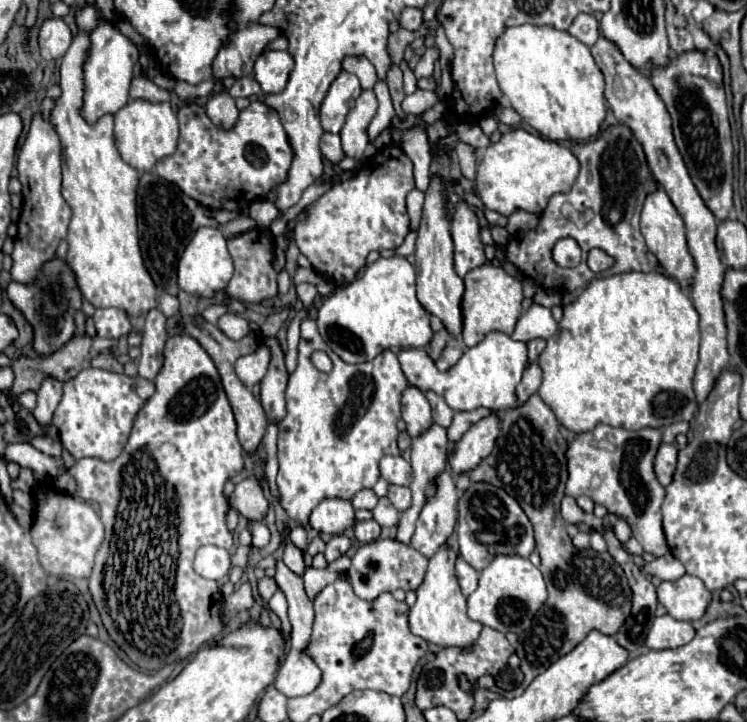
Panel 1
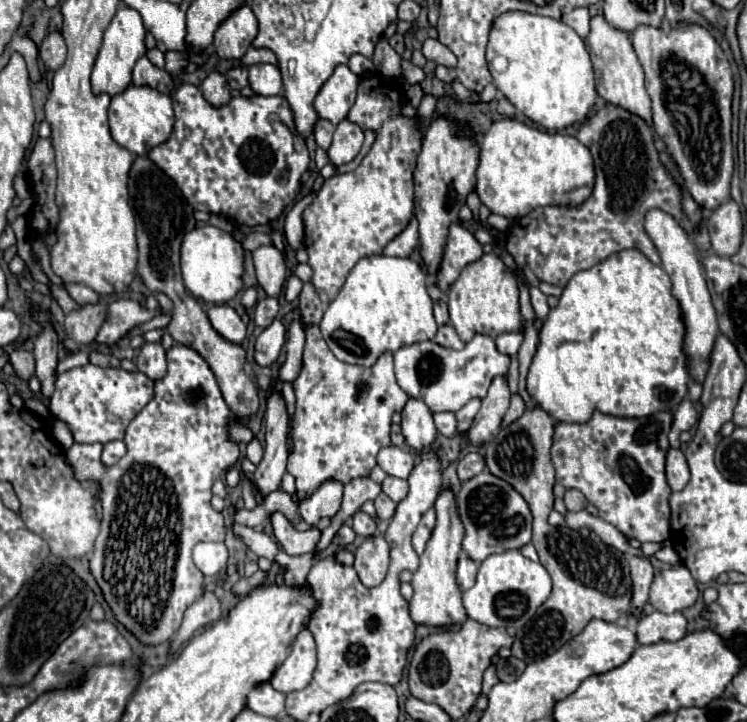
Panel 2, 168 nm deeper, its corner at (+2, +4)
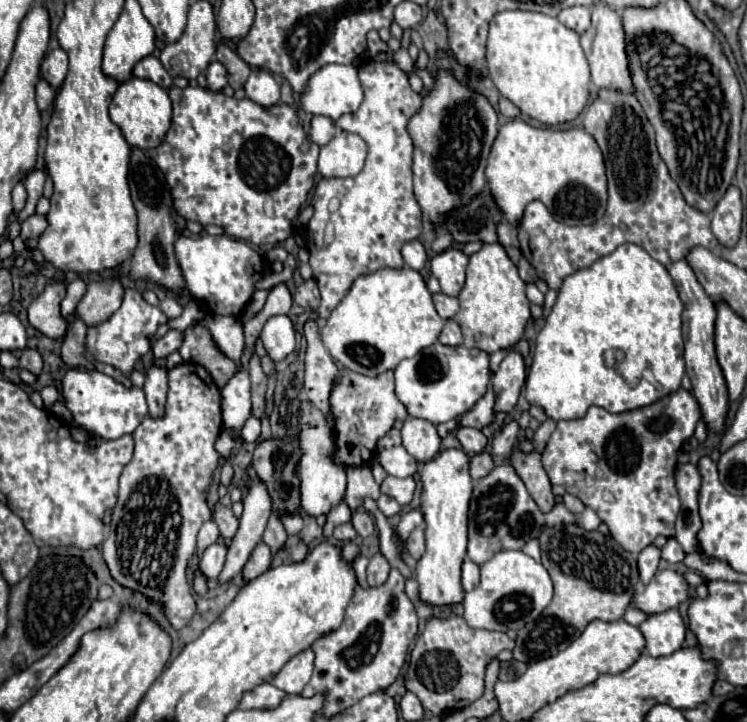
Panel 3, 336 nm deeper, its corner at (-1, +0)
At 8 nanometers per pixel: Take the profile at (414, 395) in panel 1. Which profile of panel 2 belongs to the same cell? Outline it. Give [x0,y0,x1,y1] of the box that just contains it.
[402,399,436,451]

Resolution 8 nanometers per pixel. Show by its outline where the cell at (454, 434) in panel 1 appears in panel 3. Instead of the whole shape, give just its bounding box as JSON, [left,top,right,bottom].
[461,391,495,429]

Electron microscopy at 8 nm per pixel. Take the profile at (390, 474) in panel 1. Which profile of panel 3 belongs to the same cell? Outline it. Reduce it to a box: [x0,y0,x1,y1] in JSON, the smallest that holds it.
[377,447,417,477]

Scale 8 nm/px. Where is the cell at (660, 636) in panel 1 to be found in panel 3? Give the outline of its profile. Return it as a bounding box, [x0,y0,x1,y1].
[639,609,685,657]

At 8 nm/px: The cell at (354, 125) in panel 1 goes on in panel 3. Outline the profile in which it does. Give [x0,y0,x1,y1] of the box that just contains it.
[317,131,367,177]

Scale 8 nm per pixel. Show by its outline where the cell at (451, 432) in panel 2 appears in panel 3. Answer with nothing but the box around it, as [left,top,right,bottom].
[455,427,487,453]

